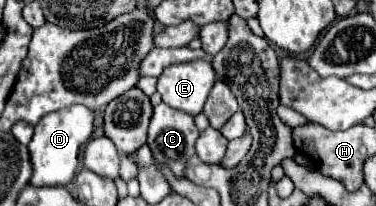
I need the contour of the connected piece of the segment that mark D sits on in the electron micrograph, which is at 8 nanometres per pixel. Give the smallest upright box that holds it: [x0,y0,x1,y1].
[29,107,93,187]

